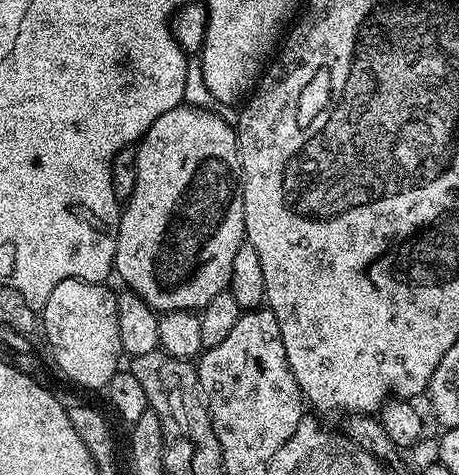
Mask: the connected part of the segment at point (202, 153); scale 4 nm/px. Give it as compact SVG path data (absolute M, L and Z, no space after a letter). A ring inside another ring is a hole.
M179 105L176 109L168 109L164 117L156 117L147 129L136 147L136 189L130 199L125 200L118 216L118 236L116 237L116 253L114 254L113 274L122 278L122 283L127 292L134 292L143 299L155 313L167 311L193 311L206 307L216 293L227 290L232 277L232 261L235 260L236 251L240 249L246 238L244 225L244 209L242 208L242 184L240 172L242 161L238 158L238 132L230 127L218 115L206 111L205 106L191 107Z

